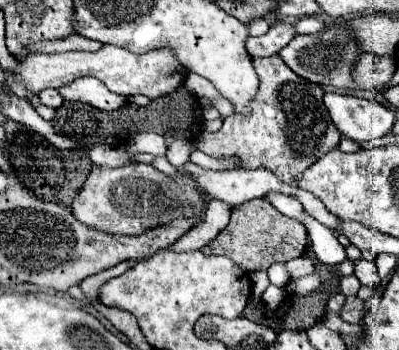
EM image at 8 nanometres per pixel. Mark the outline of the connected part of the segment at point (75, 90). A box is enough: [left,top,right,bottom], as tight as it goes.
[59,77,127,111]

